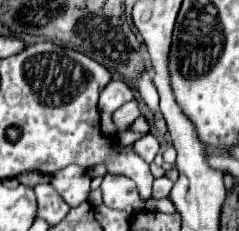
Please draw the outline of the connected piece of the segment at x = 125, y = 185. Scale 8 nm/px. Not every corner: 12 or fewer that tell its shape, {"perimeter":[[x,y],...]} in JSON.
{"perimeter":[[106,174],[104,204],[130,214],[144,210],[136,184]]}

